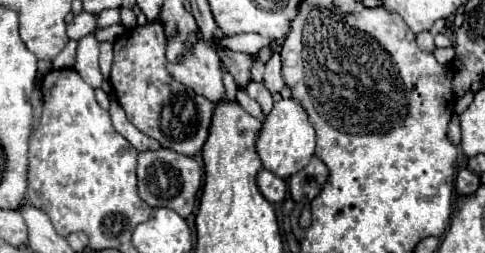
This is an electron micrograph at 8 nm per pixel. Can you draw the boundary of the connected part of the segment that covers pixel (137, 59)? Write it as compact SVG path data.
M159 22L127 30L115 40L109 80L115 98L119 100L121 108L135 128L155 138L163 148L175 150L185 156L195 156L197 152L201 152L209 136L215 106L203 96L195 94L191 88L185 88L177 80L173 80L173 76L165 68L165 46L167 38Z

